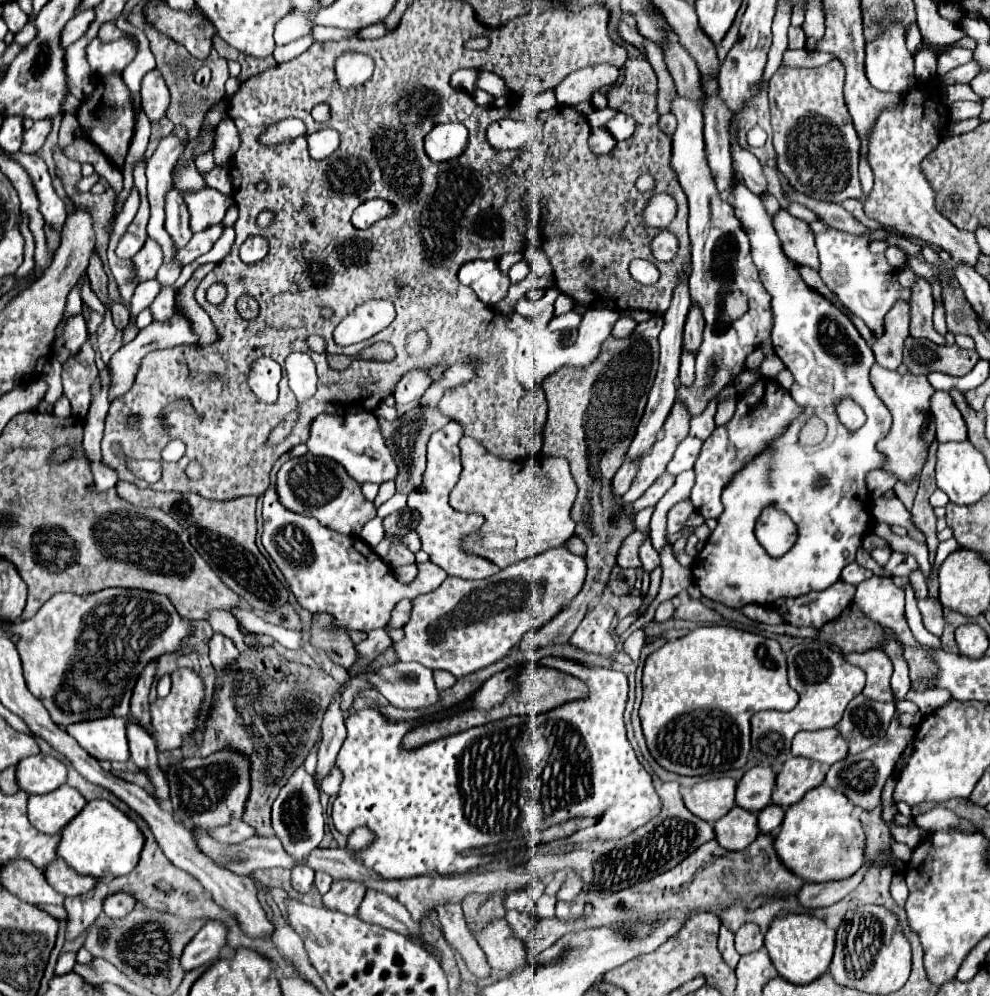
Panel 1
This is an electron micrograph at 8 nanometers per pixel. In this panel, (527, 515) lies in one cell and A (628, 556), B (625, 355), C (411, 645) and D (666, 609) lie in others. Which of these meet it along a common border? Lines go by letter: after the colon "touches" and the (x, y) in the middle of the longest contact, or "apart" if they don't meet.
A: apart
B: touches (574, 483)
C: touches (533, 555)
D: apart

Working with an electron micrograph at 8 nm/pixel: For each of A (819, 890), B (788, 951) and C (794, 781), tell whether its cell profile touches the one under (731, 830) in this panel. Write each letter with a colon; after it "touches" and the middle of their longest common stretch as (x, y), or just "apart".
A: apart
B: apart
C: apart

